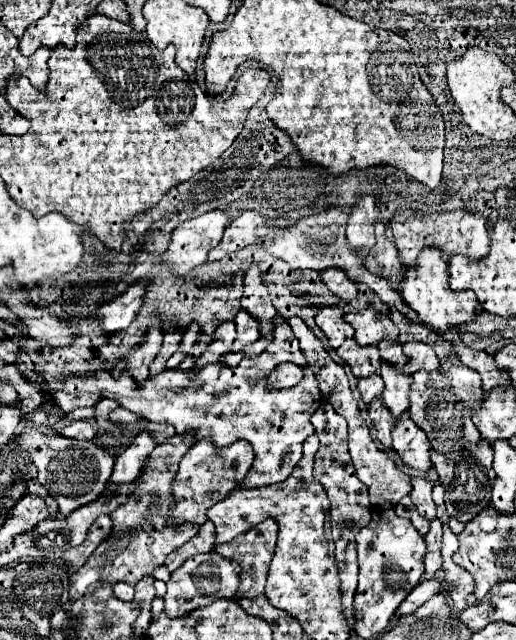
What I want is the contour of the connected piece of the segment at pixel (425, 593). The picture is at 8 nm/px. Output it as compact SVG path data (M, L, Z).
M426 579L420 585L416 585L416 589L410 593L410 597L406 597L406 601L402 601L402 605L398 607L398 615L406 615L416 611L420 605L424 605L432 595L442 591L442 581L440 579Z

